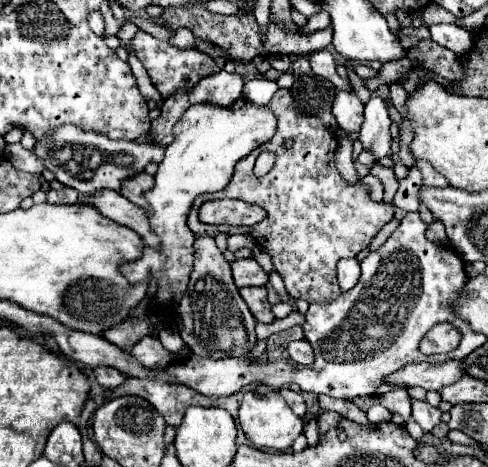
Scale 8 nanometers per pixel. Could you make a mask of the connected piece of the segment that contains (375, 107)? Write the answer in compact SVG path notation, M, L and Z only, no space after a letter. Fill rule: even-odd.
M372 94L364 106L364 124L360 130L360 142L366 150L370 150L378 160L390 152L390 114L386 102Z

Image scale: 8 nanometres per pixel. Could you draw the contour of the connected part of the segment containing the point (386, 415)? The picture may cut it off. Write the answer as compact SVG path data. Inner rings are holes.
M374 404L374 406L368 410L368 420L370 420L372 424L378 424L378 422L392 420L392 414L390 414L382 404Z

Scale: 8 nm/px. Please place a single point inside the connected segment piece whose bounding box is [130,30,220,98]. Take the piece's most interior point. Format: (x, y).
(169, 68)

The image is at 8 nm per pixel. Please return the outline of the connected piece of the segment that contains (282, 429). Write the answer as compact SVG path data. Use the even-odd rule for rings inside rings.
M256 384L254 390L248 390L242 396L240 404L240 426L246 434L246 438L258 446L258 448L270 448L270 450L290 450L292 442L302 434L302 420L288 408L286 400L278 394L278 390L266 386L266 384Z

